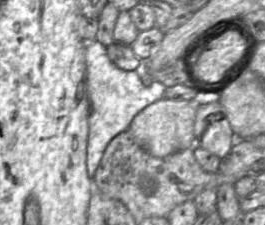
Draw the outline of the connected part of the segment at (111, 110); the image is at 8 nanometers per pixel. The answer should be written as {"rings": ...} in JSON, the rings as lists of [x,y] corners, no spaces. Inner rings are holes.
{"rings":[[[97,40],[85,42],[86,91],[90,103],[88,119],[86,166],[90,179],[109,142],[119,133],[128,130],[133,118],[148,105],[162,99],[166,86],[154,81],[146,86],[142,83],[137,70],[126,71],[112,63],[107,54],[107,47]]]}

